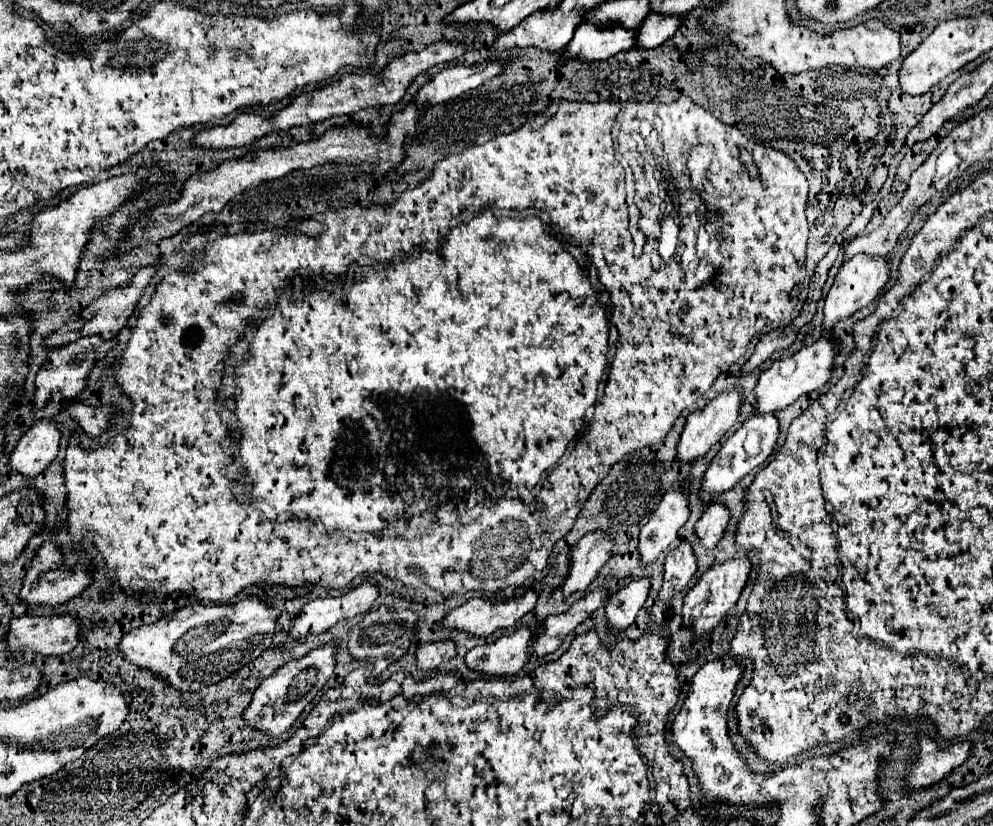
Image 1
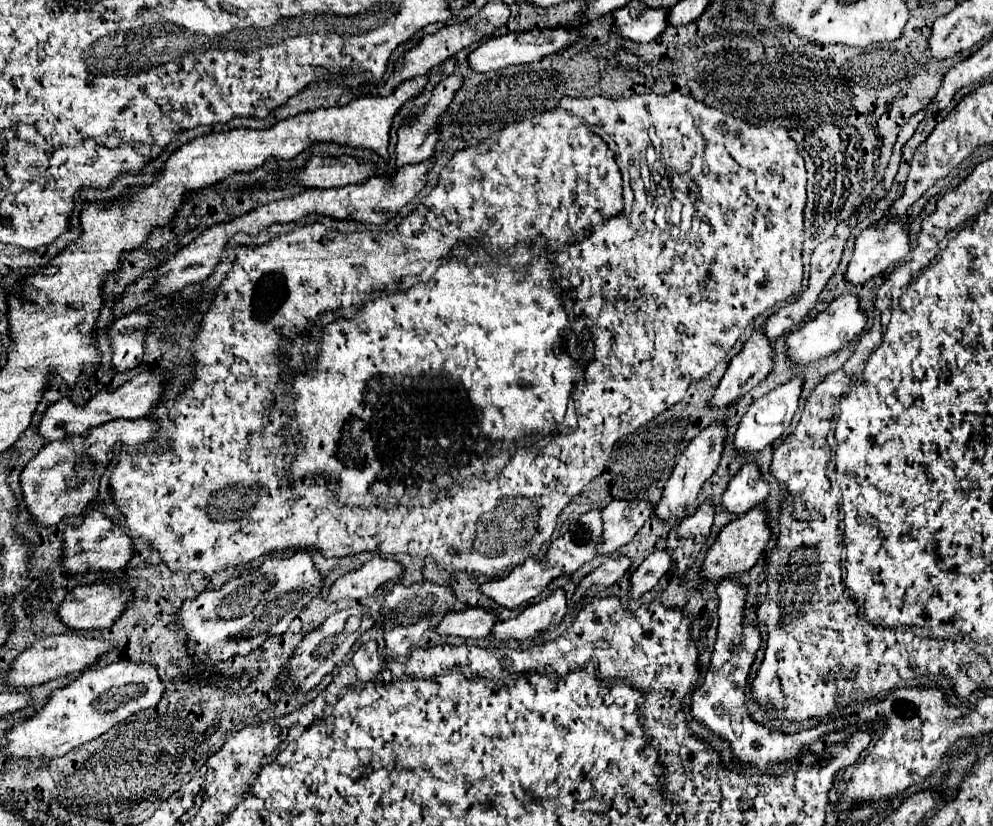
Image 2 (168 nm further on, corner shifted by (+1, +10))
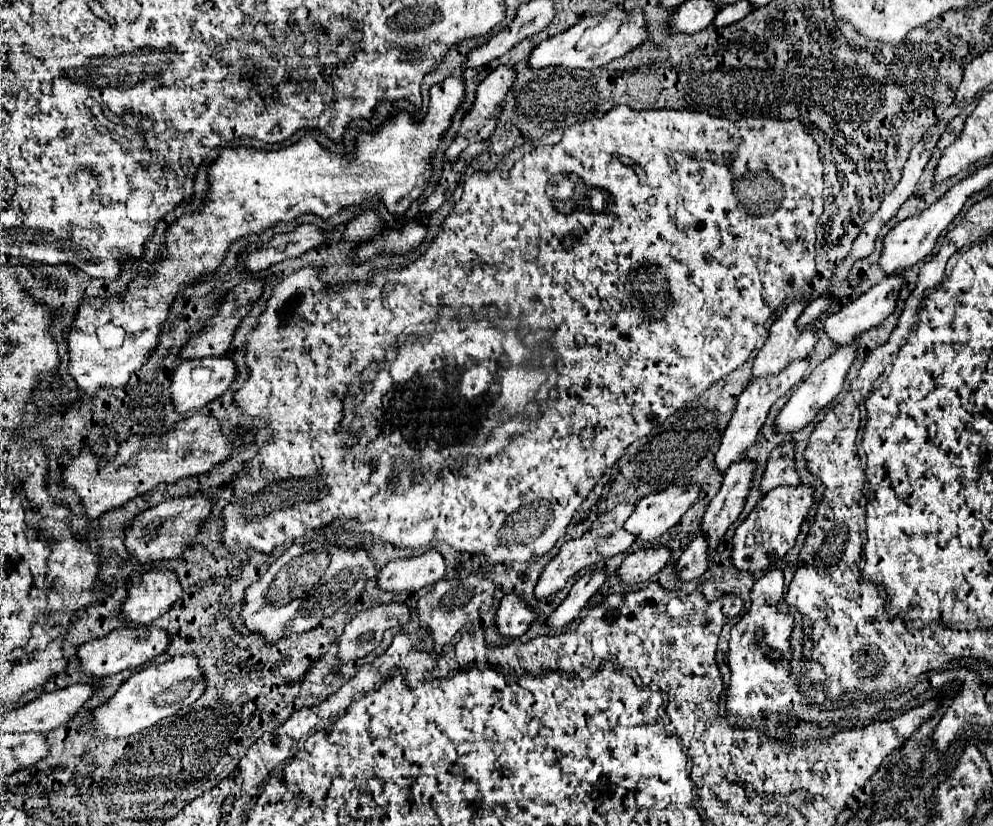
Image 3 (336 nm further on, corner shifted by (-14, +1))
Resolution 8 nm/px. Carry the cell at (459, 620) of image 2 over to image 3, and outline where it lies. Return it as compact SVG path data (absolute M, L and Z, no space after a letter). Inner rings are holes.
M517 595L503 597L497 613L495 613L495 627L503 639L521 637L531 621L535 621L535 613L521 601Z

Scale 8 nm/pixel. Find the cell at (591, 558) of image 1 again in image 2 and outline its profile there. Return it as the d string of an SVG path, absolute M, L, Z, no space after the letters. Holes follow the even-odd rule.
M612 500L602 510L604 536L602 536L602 542L598 544L598 554L612 554L620 546L626 546L652 514L654 514L654 504L648 504L646 500Z

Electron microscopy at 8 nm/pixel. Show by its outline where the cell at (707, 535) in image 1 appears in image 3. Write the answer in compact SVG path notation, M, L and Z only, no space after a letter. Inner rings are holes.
M785 441L783 445L775 447L771 451L771 457L767 461L763 479L761 479L761 493L769 493L775 487L781 485L797 485L799 477L795 473L795 465L793 465L793 443Z

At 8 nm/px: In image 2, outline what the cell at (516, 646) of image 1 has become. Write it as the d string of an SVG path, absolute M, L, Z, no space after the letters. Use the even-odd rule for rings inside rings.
M558 588L548 598L526 606L516 618L498 622L496 628L492 630L490 638L496 638L496 640L534 638L542 632L556 628L562 622L566 610L568 610L566 594L562 588Z

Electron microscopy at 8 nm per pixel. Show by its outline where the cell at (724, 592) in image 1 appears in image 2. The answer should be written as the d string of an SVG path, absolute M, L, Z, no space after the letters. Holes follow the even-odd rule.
M760 502L760 504L752 506L748 512L744 512L742 516L736 516L732 522L728 522L720 530L714 544L706 552L702 572L700 572L702 578L714 580L714 578L734 576L738 572L750 570L758 562L758 558L762 556L770 536L772 536L772 530L770 530L770 524L768 524L768 508L766 508L766 502Z

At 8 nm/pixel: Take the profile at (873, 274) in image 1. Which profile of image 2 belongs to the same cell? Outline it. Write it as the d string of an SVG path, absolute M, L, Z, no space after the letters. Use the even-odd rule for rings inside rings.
M890 220L884 228L866 228L856 238L846 280L852 284L864 284L898 264L908 252L910 238L902 222Z

